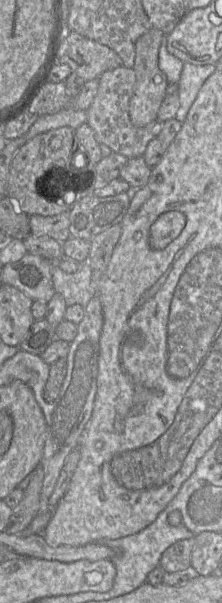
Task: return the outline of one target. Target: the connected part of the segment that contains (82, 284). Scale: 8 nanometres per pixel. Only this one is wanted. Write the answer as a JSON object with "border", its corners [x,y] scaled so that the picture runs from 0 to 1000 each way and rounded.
{"border":[[[396,433],[365,436],[360,446],[338,453],[297,453],[257,434],[234,434],[230,456],[248,484],[284,491],[302,509],[351,504],[383,512],[432,488],[414,476],[414,448]]]}

